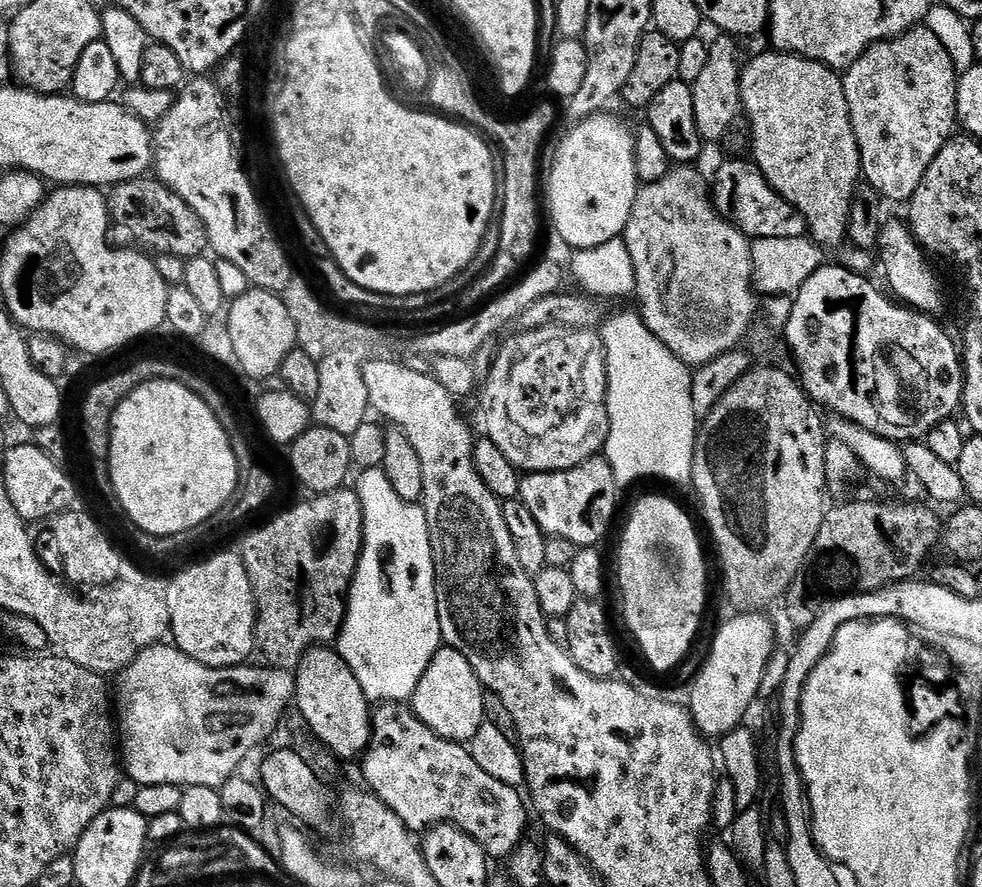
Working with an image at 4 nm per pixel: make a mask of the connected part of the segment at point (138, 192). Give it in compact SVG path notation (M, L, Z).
M141 178L115 185L108 196L108 211L113 245L155 254L157 257L181 256L184 262L209 251L208 231L202 218L198 218L192 207L161 184L159 179Z

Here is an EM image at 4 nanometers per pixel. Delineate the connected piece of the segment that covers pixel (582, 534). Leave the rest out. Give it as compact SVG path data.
M597 454L566 470L527 473L521 479L518 499L534 514L534 522L545 536L570 538L578 546L596 546L616 516L616 491L614 470L603 455Z

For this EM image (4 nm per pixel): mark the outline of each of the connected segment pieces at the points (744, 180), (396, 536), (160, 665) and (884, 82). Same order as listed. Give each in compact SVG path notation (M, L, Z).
M751 159L723 161L724 165L716 172L716 180L711 181L712 202L716 206L717 212L724 220L729 220L743 236L749 240L761 240L762 238L802 238L809 235L806 218L782 194L778 194L770 186L768 179L762 174L762 170Z
M377 478L373 484L368 480L364 480L358 485L358 488L362 510L364 511L364 545L360 551L360 561L348 591L348 609L344 615L344 624L340 628L338 651L341 658L346 662L346 666L350 666L350 670L354 670L354 678L358 678L358 686L362 686L368 701L408 702L411 701L418 682L422 682L422 674L426 670L426 666L430 666L434 654L442 647L440 623L438 622L438 602L436 601L436 567L432 561L432 547L430 546L426 514L419 503L411 504L402 498L398 498L398 494L394 494L390 482L383 478Z
M161 642L159 644L155 644L152 648L147 648L146 650L142 650L138 654L138 658L134 658L134 662L132 665L126 669L124 669L122 673L122 679L124 681L120 684L120 700L118 696L118 704L124 707L124 725L121 723L118 728L119 735L122 737L122 768L126 773L127 779L128 776L133 780L133 785L139 786L141 784L178 784L183 786L184 788L189 788L190 786L210 786L211 788L219 788L225 784L228 779L232 776L237 775L241 771L240 763L243 762L244 759L247 758L248 755L251 754L252 751L255 750L256 747L259 746L263 740L268 740L272 735L276 732L276 727L280 724L280 719L284 716L284 711L287 708L290 708L290 705L293 703L294 697L296 695L296 678L295 675L291 671L282 669L282 668L273 668L271 666L263 666L264 668L250 668L251 666L241 666L235 668L222 668L222 669L212 669L207 668L201 662L196 662L194 658L188 657L186 654L179 651L179 649L175 646L169 646L167 643Z
M917 26L911 28L908 32L902 33L900 36L894 37L892 40L883 40L877 44L872 44L865 48L864 53L857 58L852 65L843 73L844 89L846 90L846 102L850 110L850 122L852 129L856 135L858 142L858 150L860 151L860 170L863 179L870 187L879 194L885 201L904 200L911 201L914 190L918 190L918 186L922 182L922 178L926 174L926 170L930 170L930 162L934 162L934 158L938 154L938 150L942 150L942 146L953 139L955 129L958 124L956 115L956 85L958 83L958 73L951 61L950 55L946 52L942 43L938 42L938 38L931 33L926 26Z

